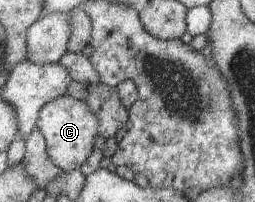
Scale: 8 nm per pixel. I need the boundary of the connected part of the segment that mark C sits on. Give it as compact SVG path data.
M68 95L44 105L39 111L35 127L42 132L48 155L52 158L54 165L64 172L80 170L94 151L94 139L99 135L99 121L88 104Z

